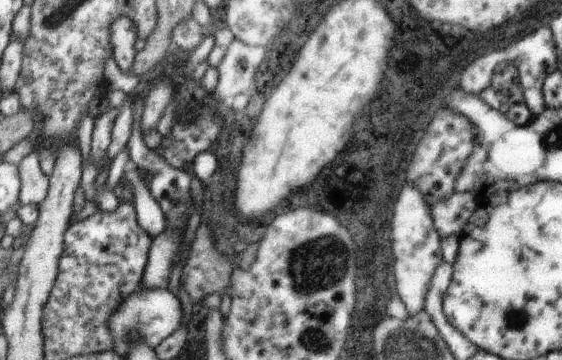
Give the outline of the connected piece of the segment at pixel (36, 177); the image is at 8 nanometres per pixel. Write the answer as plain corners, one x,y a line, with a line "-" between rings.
39,153
27,155
19,165
21,175
21,191
19,191
19,205
37,205
41,207
49,197
51,177
43,175
39,167

